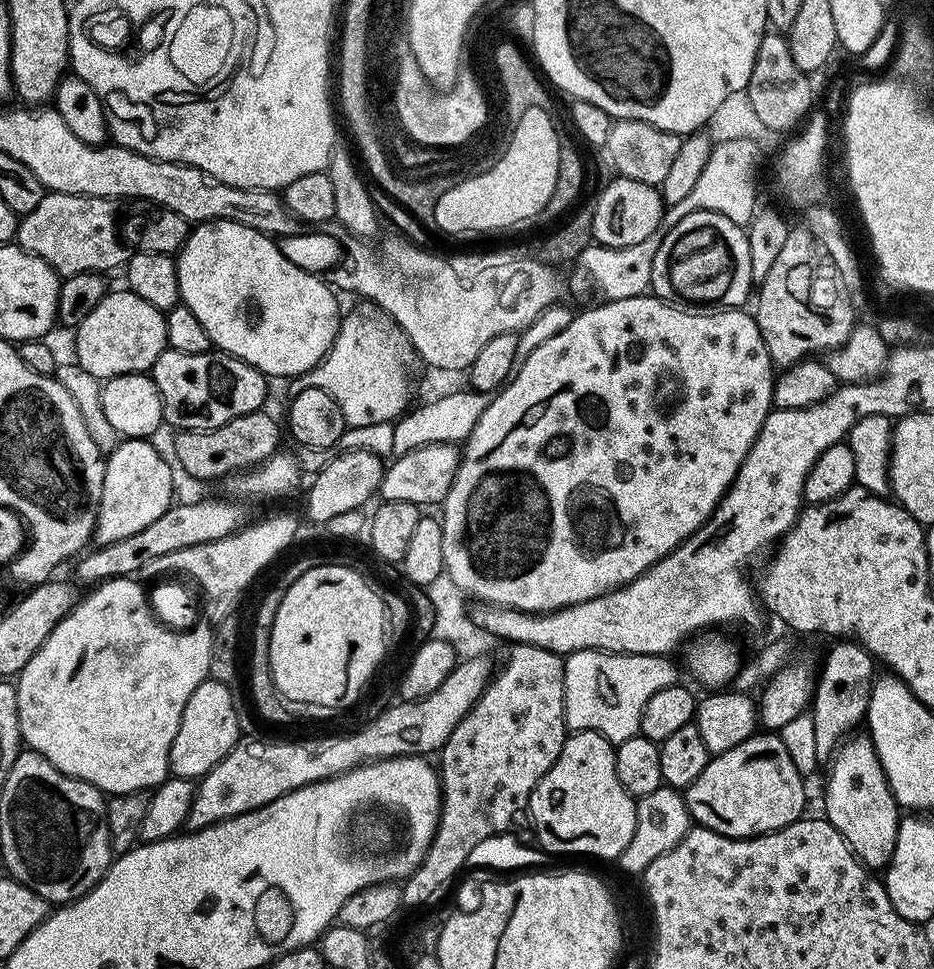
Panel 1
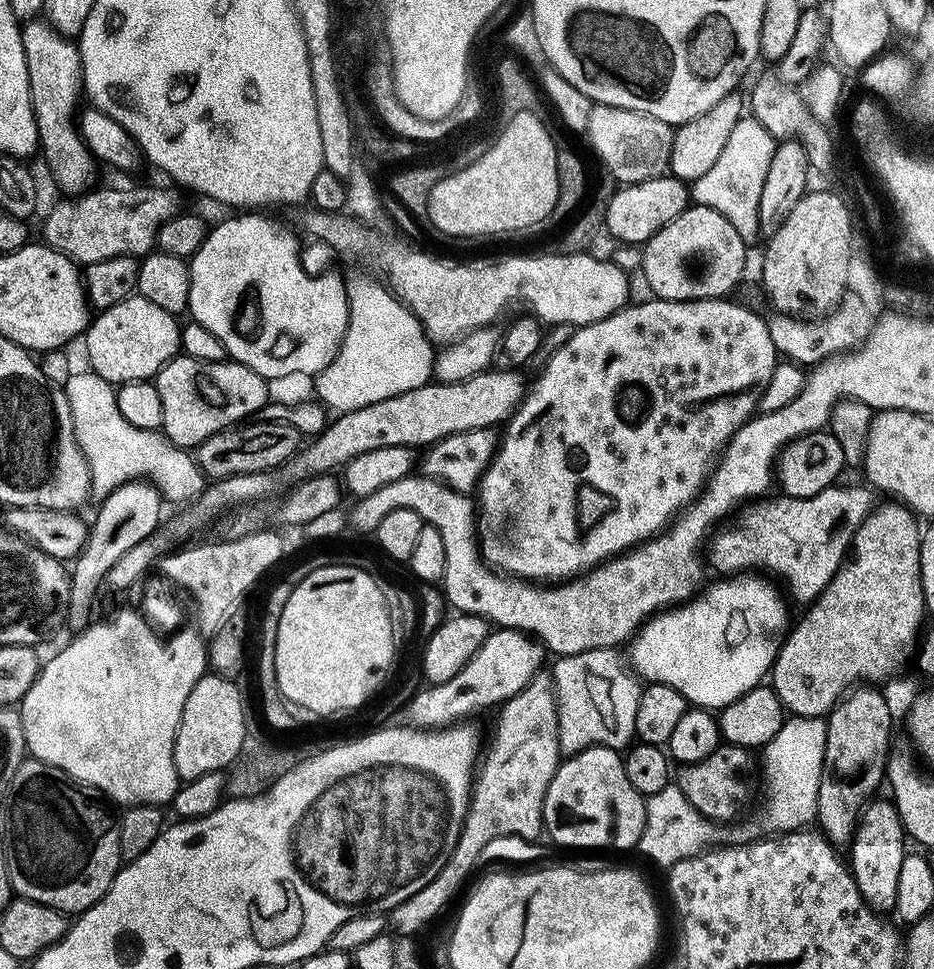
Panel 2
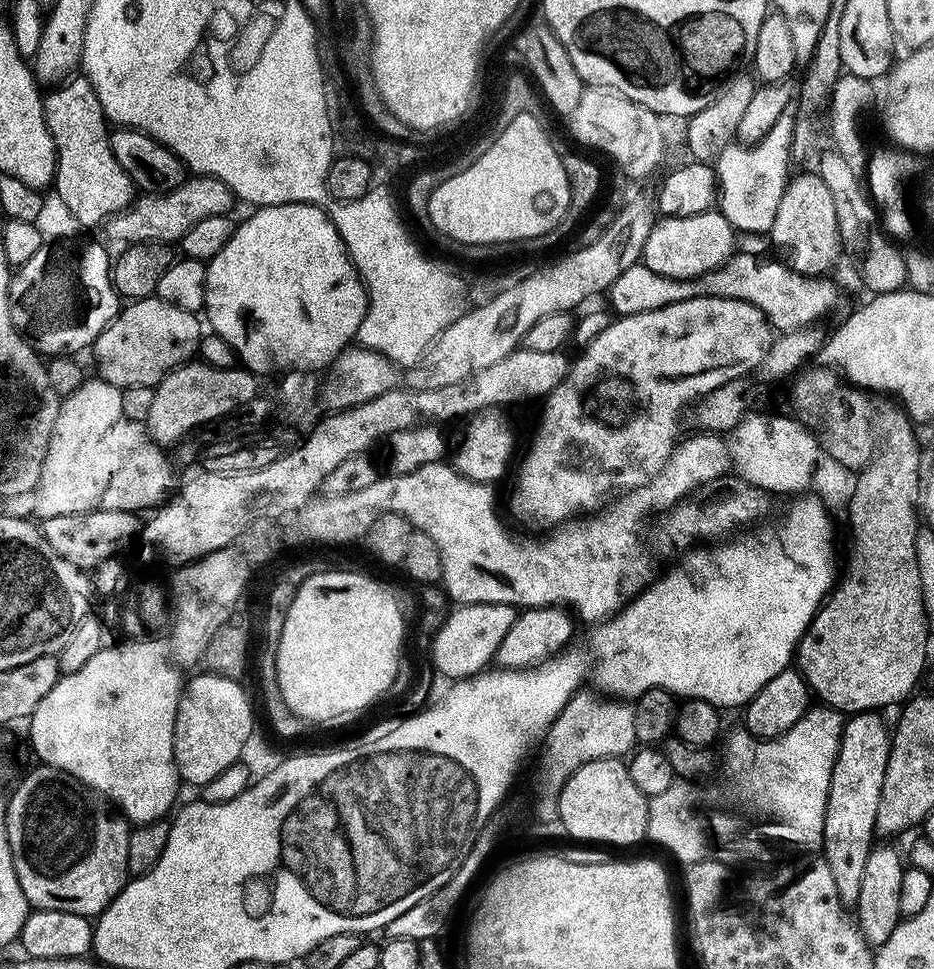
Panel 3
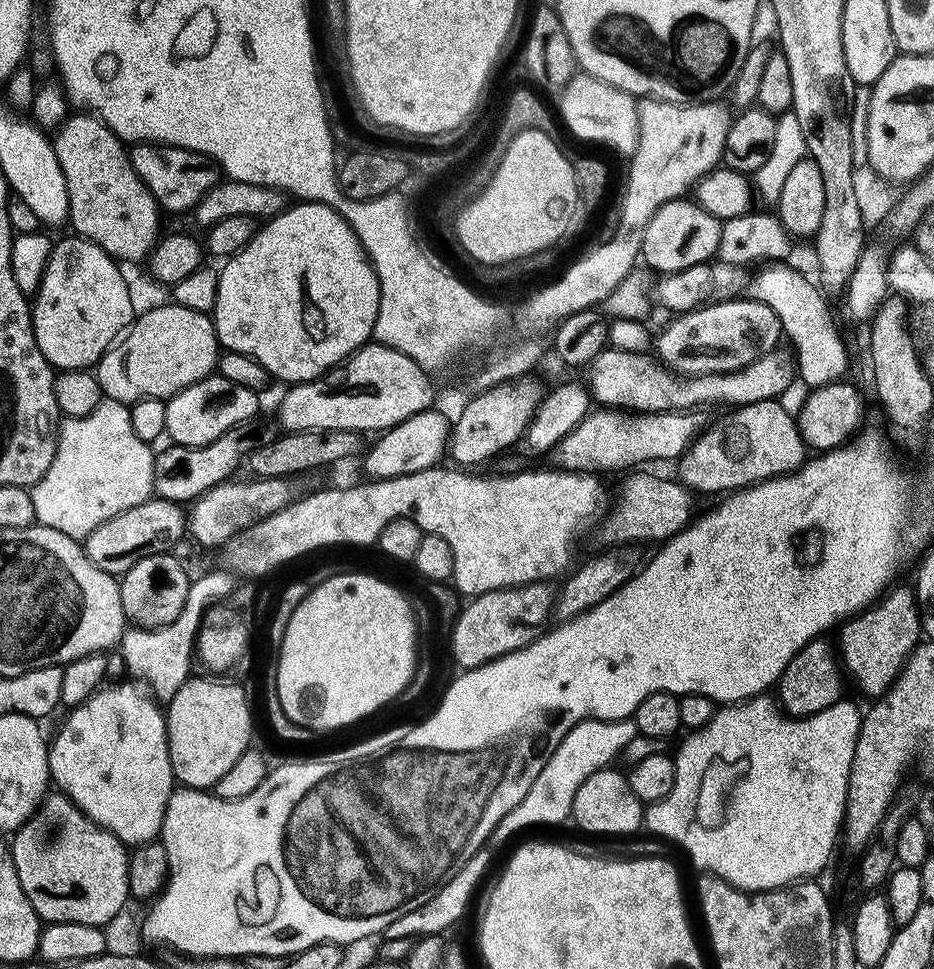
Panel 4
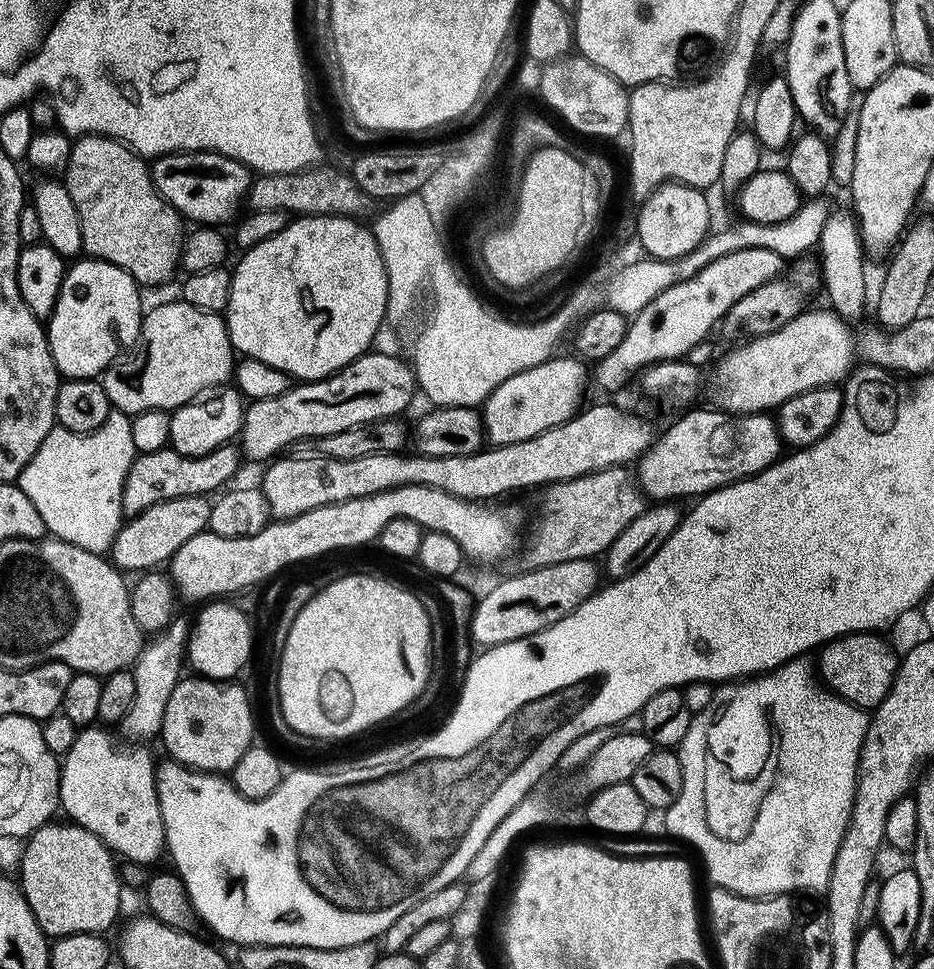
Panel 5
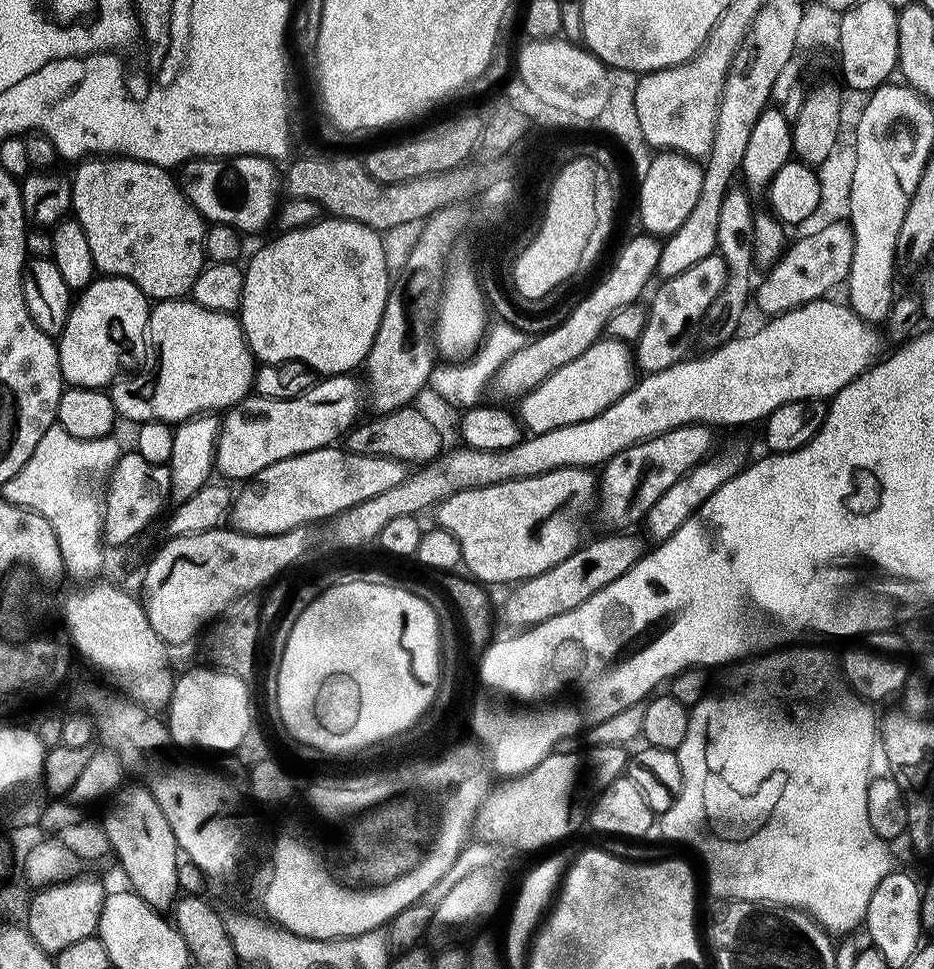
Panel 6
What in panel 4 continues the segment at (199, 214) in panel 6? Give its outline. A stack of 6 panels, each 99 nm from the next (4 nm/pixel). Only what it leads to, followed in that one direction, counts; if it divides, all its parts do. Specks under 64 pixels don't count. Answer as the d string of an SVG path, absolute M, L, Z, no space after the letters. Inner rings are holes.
M76 114L80 116L69 115L67 119L58 128L55 129L54 139L52 140L52 149L58 154L58 162L62 166L62 174L66 174L66 190L68 191L68 220L72 224L71 231L77 236L82 236L96 243L102 250L108 252L112 258L117 261L136 261L141 263L145 261L156 247L160 238L160 207L155 198L150 194L149 188L140 181L138 174L134 173L133 164L128 160L128 152L119 136L114 135L104 123L92 114Z

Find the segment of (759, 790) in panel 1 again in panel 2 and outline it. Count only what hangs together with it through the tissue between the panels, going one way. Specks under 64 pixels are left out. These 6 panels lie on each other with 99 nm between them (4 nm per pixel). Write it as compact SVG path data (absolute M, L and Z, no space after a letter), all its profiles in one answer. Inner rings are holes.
M721 743L720 747L710 754L710 758L702 758L697 764L685 764L675 773L675 787L685 790L696 788L694 803L698 811L707 820L736 820L744 812L744 807L752 800L752 791L758 788L758 764L752 761L753 753L736 744Z

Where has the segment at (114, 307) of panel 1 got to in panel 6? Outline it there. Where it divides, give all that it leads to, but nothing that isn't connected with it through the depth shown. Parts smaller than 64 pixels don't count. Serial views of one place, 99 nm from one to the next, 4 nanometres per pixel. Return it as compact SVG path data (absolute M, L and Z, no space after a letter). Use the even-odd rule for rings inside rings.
M192 298L161 300L151 305L148 316L146 353L148 369L144 376L133 380L120 378L111 385L110 395L116 407L117 417L136 420L137 425L151 420L183 422L201 414L216 414L239 404L253 391L257 361L244 337L244 328L235 315L215 312L195 303Z

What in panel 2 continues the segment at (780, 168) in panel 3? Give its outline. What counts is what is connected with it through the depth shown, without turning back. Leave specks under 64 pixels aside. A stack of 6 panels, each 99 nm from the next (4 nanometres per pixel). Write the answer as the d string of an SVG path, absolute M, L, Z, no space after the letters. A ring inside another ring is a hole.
M751 114L745 115L734 126L729 141L726 142L726 146L722 146L722 154L718 154L714 166L708 173L702 174L702 178L695 180L690 188L691 199L696 204L718 210L718 214L722 214L727 222L730 222L738 230L739 237L746 244L752 244L752 241L756 238L759 239L761 235L759 230L759 198L762 196L763 183L766 182L777 145L778 141L770 134L770 130L766 130L766 126L762 126L762 122L755 120Z

